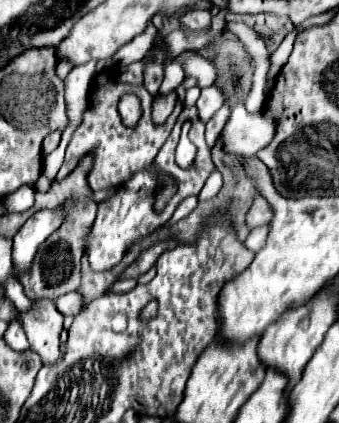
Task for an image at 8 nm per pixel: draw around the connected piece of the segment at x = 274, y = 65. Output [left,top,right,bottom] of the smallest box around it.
[265,29,299,92]

